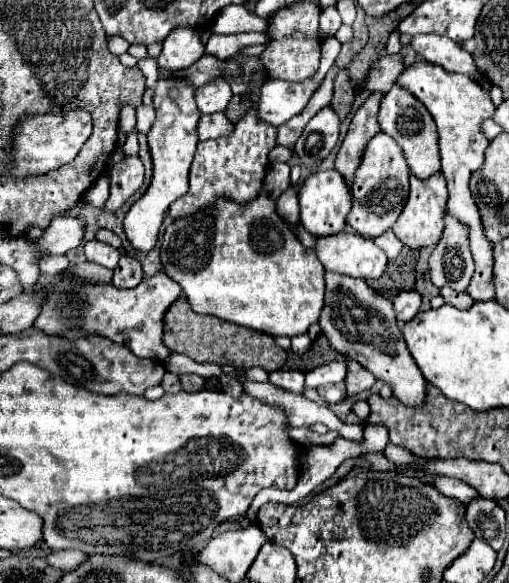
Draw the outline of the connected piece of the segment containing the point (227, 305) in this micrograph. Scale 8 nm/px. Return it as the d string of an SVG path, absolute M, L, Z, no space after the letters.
M273 164L267 170L263 194L249 202L237 204L219 200L217 206L197 212L193 216L177 218L163 236L161 264L167 274L181 284L187 300L197 314L211 314L221 320L265 332L269 336L299 336L319 320L325 298L325 268L309 250L293 236L281 216L275 212L275 198L291 186L289 164Z

